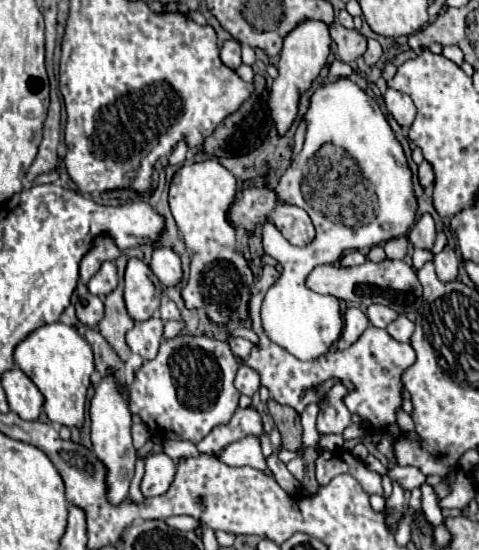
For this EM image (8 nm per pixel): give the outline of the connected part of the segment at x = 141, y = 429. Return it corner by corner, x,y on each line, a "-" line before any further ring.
135,421
133,427
131,427
131,433
133,433
133,445
137,449
141,449
145,445
145,441
149,439
149,429
143,421

